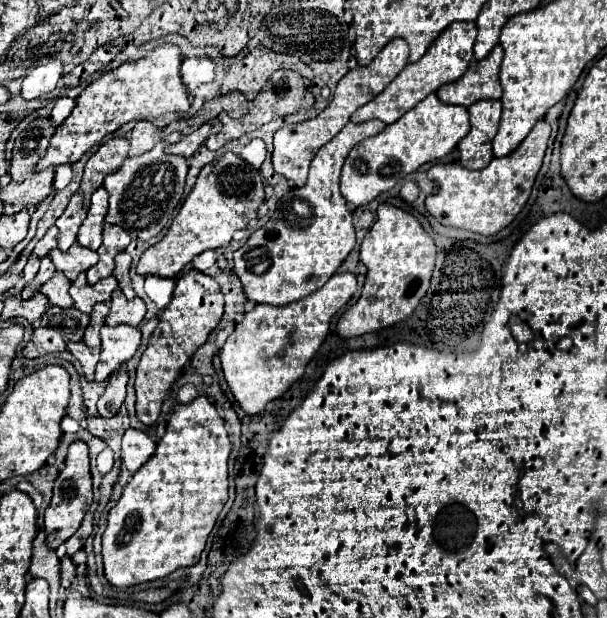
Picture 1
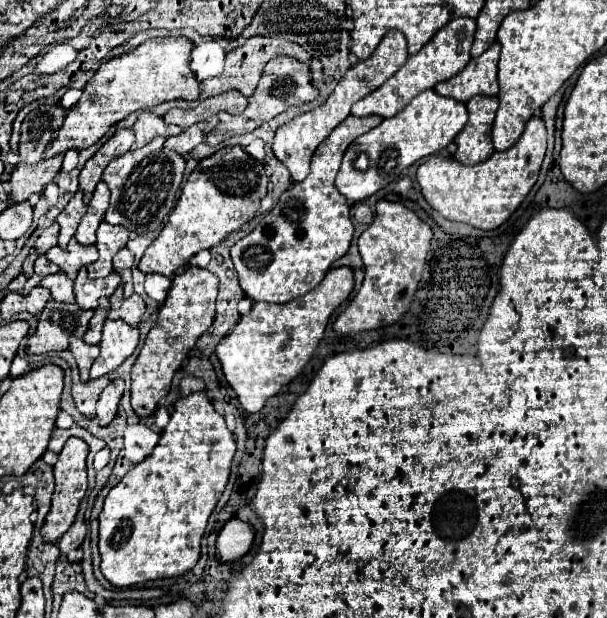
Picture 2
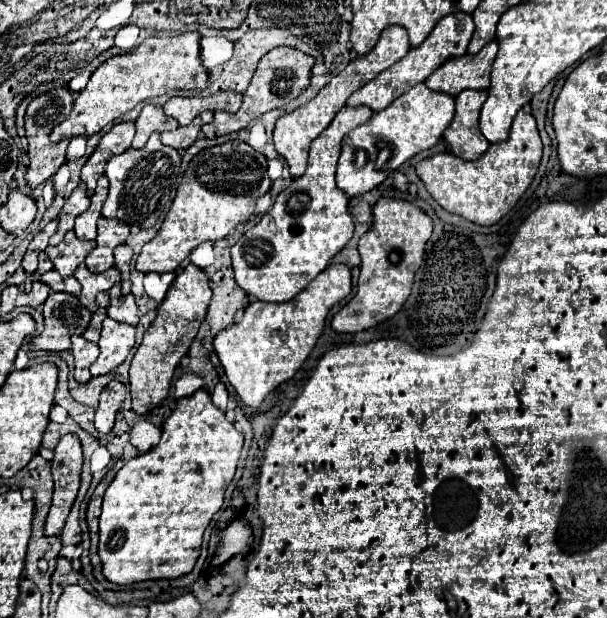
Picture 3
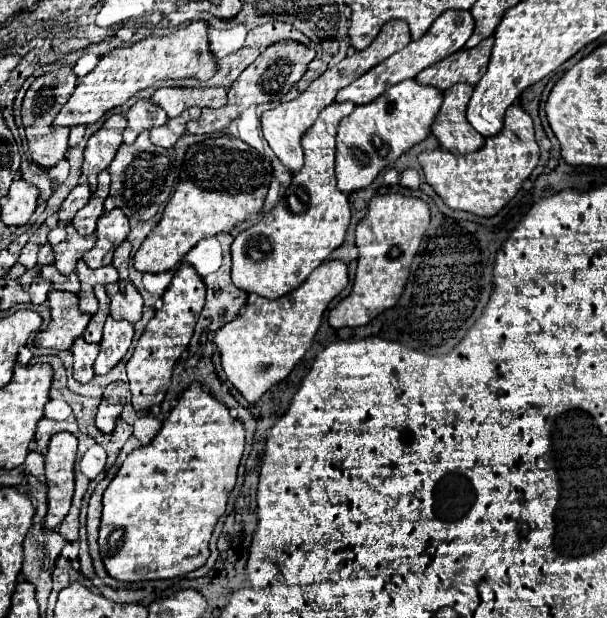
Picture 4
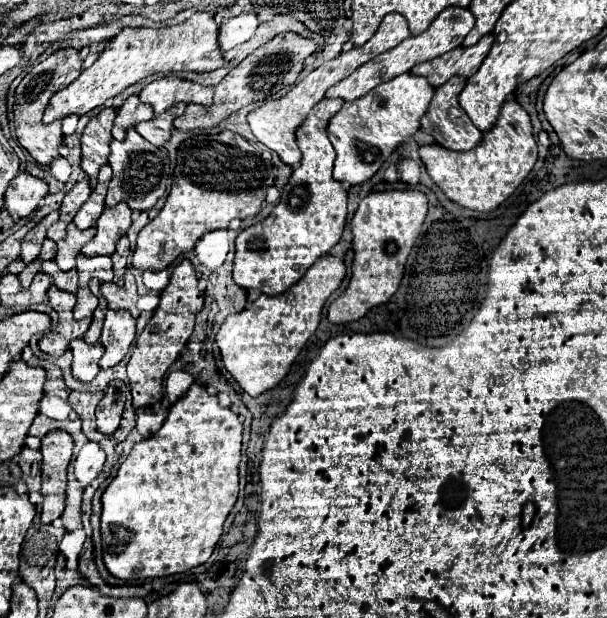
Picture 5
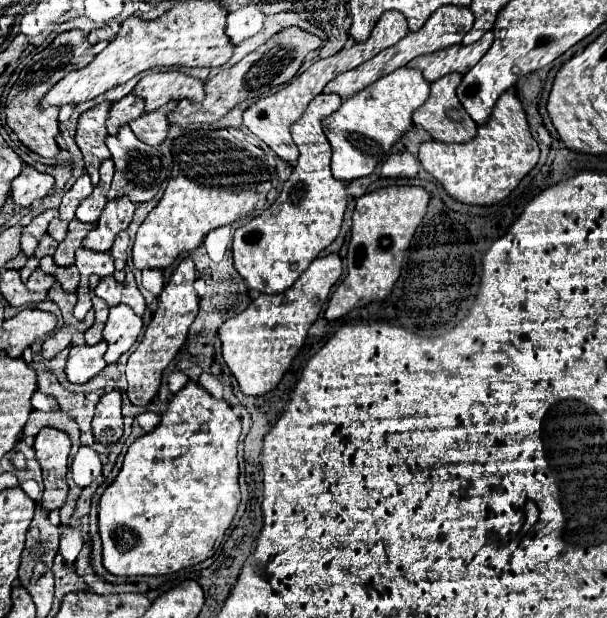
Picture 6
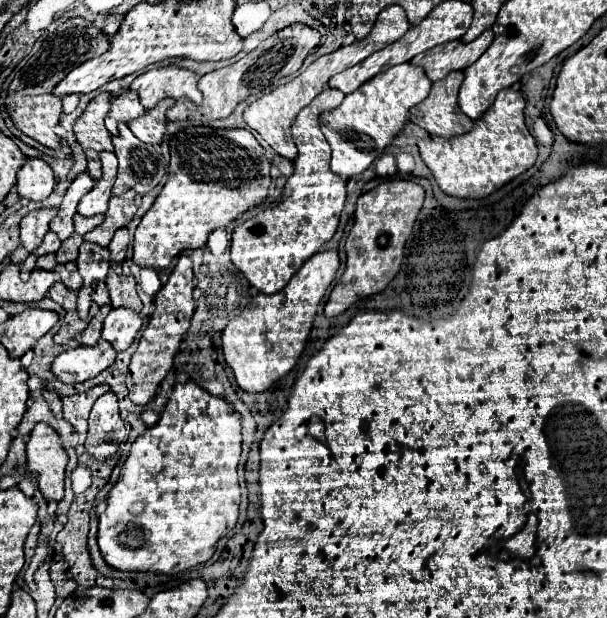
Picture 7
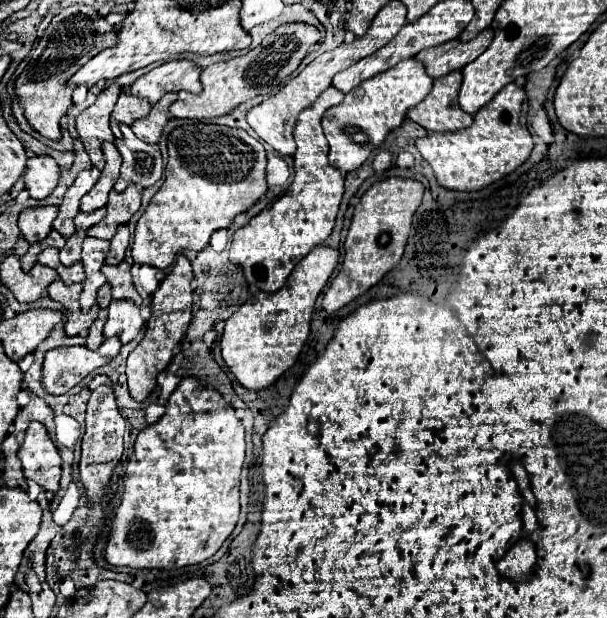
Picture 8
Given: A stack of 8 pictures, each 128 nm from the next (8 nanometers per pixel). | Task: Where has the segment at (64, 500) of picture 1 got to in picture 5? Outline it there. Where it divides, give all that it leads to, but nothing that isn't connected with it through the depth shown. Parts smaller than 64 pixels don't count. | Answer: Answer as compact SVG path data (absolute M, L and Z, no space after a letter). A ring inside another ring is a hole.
M54 430L42 438L42 524L52 524L64 512L66 470L72 458L74 440L68 432Z

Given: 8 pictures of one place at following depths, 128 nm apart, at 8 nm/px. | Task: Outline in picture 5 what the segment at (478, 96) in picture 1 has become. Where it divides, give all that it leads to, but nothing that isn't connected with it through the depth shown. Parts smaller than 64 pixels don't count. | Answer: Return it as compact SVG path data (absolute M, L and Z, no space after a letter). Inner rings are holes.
M486 34L486 36L482 36L482 40L478 44L470 46L470 48L458 46L456 50L450 50L448 54L444 54L440 58L434 58L434 60L422 62L422 64L416 64L412 68L412 74L428 78L428 82L434 88L442 86L452 76L470 78L472 74L478 72L478 66L488 56L488 52L492 48L492 42L494 42L494 36L492 34Z

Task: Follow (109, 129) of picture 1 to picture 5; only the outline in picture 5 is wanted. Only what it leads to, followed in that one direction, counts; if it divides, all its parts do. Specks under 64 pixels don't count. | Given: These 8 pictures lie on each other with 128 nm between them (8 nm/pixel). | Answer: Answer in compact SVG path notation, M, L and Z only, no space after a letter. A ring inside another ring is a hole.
M196 12L192 18L178 26L164 28L124 28L110 46L98 56L98 60L86 68L68 88L58 90L52 96L46 112L44 124L62 120L70 114L82 116L92 112L96 106L102 106L108 98L118 96L128 86L154 76L170 72L212 72L224 66L224 58L218 46L218 24L210 12Z

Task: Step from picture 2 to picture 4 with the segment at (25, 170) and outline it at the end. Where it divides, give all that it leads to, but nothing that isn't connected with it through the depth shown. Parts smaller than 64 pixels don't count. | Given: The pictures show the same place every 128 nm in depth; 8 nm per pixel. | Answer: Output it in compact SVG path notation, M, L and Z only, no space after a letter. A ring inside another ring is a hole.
M64 66L56 72L44 74L40 78L34 80L34 84L30 86L30 90L26 92L24 104L22 104L22 122L26 128L26 140L28 140L28 150L32 160L48 170L52 166L56 166L60 160L64 160L66 150L68 150L68 130L66 128L52 128L52 120L56 118L56 112L60 112L60 108L68 102L68 96L72 96L74 88L76 88L78 78L74 76L72 68Z

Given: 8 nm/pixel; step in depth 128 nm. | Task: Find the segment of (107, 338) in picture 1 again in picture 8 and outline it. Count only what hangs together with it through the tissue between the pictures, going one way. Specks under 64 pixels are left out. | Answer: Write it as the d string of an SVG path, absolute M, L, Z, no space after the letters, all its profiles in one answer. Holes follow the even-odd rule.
M112 300L108 308L108 320L104 324L104 336L118 336L122 344L132 342L138 332L142 330L142 316L140 308L128 300Z

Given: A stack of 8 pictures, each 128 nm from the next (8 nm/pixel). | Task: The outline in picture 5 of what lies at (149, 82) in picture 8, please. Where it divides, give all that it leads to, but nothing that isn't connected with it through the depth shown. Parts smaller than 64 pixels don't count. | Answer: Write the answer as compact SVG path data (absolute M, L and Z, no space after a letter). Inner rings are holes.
M162 76L150 82L140 92L140 100L144 104L150 104L156 114L162 114L178 102L186 102L186 104L194 102L194 104L208 106L212 104L214 98L212 92L214 90L210 86L202 86L190 80L180 80L176 76Z

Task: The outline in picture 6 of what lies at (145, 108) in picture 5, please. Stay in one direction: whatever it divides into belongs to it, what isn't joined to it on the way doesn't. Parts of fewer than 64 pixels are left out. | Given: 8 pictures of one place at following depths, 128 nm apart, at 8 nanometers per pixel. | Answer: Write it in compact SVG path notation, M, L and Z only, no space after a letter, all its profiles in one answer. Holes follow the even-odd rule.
M128 94L124 96L122 100L114 102L112 108L110 108L110 116L108 116L108 122L112 125L107 125L108 134L116 136L118 134L118 127L122 124L128 124L132 120L136 120L138 116L144 114L144 102L134 96L134 94Z

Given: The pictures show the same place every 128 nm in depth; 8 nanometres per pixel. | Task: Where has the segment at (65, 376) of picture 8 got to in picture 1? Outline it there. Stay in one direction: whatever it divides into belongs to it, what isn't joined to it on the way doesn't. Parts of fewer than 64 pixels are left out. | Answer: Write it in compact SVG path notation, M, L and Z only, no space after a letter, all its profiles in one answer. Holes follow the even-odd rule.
M68 342L68 350L76 356L76 360L82 364L84 376L88 380L94 380L94 368L98 364L98 356L100 356L100 348L90 348L84 342Z

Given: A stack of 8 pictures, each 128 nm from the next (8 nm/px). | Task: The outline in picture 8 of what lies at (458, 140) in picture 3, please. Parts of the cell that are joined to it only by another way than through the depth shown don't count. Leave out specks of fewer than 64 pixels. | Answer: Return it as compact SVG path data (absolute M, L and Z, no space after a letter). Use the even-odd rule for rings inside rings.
M460 70L436 78L432 92L420 104L408 110L408 118L432 132L454 132L468 128L472 124L472 116L458 106L460 84Z

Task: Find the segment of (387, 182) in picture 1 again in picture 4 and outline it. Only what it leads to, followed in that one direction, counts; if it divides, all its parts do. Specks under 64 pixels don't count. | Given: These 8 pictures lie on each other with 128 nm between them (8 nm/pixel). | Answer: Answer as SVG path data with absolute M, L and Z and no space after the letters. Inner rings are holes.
M404 80L388 88L380 100L366 106L356 106L356 112L340 122L336 136L338 188L344 194L368 188L384 168L392 166L412 146L426 140L442 100L444 94L438 88L422 86L416 80Z

